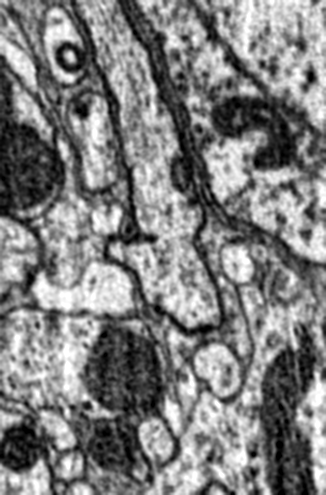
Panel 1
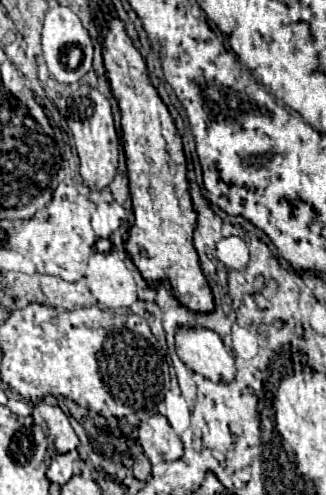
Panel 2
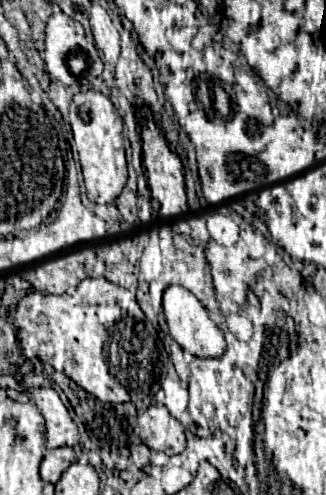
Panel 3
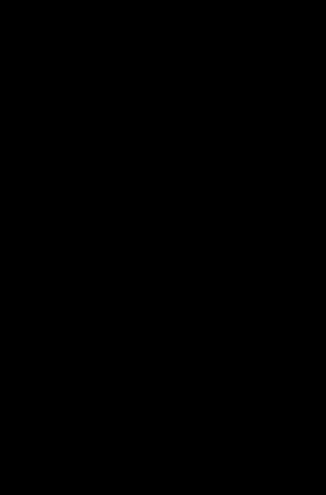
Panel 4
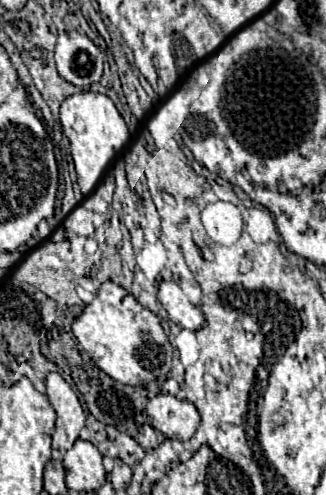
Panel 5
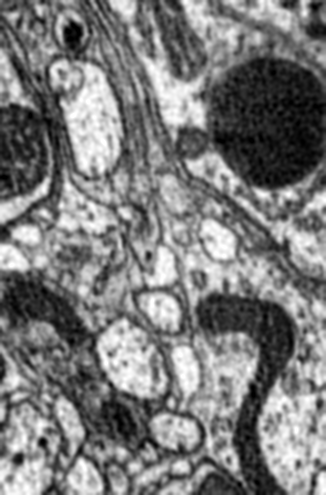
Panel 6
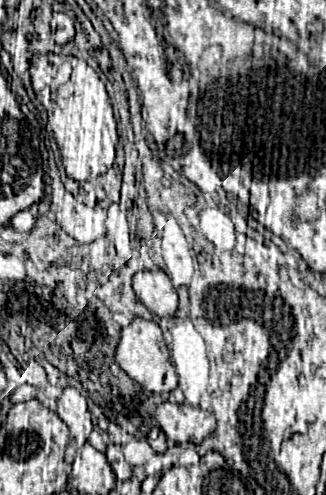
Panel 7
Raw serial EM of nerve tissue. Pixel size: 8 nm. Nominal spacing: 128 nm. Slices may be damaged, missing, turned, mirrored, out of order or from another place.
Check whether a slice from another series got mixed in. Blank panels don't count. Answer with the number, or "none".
none

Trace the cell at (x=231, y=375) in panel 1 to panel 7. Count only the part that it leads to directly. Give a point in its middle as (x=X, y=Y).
(x=155, y=288)

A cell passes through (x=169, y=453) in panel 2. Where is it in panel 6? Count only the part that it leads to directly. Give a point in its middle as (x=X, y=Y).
(x=175, y=433)

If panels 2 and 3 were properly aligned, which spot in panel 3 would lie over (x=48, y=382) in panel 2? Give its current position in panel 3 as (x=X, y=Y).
(x=43, y=369)

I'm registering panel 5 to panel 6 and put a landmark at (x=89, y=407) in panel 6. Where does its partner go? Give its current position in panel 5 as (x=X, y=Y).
(x=88, y=387)

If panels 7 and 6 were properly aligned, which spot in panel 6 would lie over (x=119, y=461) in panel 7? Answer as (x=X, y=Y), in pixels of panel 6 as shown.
(x=112, y=469)

